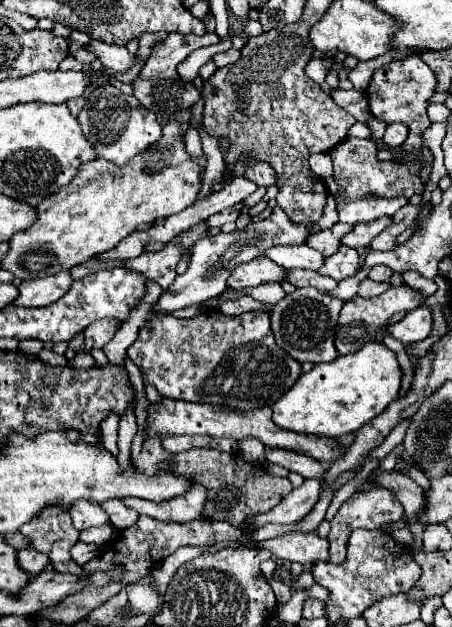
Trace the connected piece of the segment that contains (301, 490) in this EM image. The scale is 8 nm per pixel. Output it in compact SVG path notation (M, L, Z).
M306 479L298 489L294 489L284 503L280 503L280 507L274 507L272 511L268 511L268 515L256 515L256 519L250 519L244 525L266 525L266 523L296 523L302 517L306 517L312 507L316 505L318 497L320 497L320 487L322 483L316 479Z

